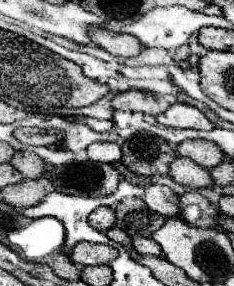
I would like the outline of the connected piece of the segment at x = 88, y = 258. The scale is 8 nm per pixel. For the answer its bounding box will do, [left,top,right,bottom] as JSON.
[70,243,118,265]

